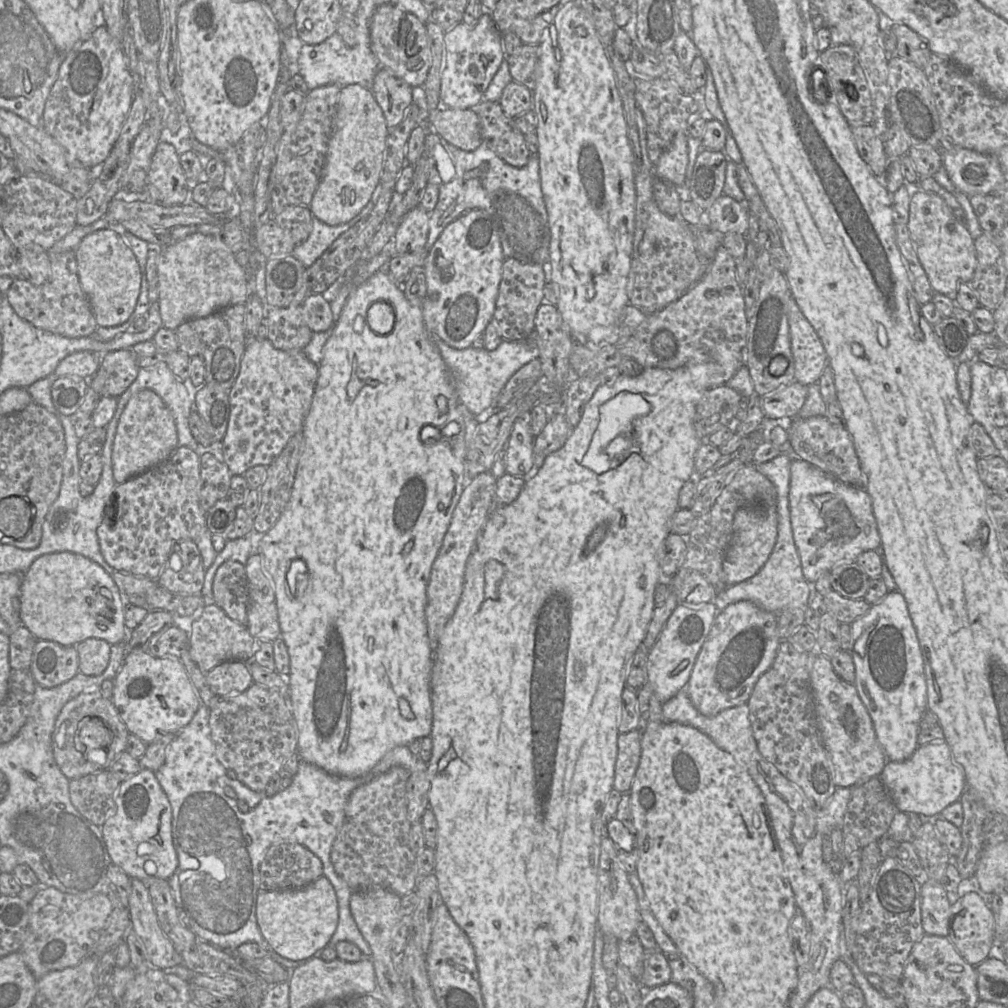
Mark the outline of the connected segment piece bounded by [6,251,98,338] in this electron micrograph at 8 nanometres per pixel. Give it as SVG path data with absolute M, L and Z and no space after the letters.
M74 251L50 256L51 274L41 285L15 278L7 292L7 300L14 311L37 328L69 338L93 335L98 325L89 300L83 291Z

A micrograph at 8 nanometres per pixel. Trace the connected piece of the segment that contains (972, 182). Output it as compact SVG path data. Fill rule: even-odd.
M961 148L947 151L943 155L942 166L956 189L969 197L990 194L994 192L996 187L1006 181L996 157L974 150Z

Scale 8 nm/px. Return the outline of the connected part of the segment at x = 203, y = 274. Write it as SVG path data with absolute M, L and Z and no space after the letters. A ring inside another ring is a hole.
M196 232L159 249L159 311L163 327L175 330L181 323L200 318L225 307L245 303L251 292L246 269L235 260L234 253L218 237Z

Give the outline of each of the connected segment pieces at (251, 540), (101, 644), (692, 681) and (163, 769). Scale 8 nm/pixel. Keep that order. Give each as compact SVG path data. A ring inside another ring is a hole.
M251 533L249 536L227 540L224 549L217 553L212 565L206 570L201 592L205 603L213 603L212 584L217 569L226 561L237 561L243 565L255 551L256 538L260 535Z
M89 638L75 646L79 672L88 676L102 674L108 667L111 645L102 639Z
M742 600L718 612L685 687L694 707L704 716L748 702L755 684L773 664L781 638L778 615Z
M200 704L191 722L176 734L175 739L166 748L165 762L155 773L172 807L172 836L178 856L178 867L168 882L185 925L198 939L220 949L236 952L242 944L253 942L265 949L268 957L288 970L304 965L308 960L292 961L274 953L262 936L256 918L256 902L260 891L259 868L267 850L275 844L299 843L321 860L323 875L330 881L336 893L339 919L328 946L335 948L338 942L348 941L356 945L364 957L371 959L371 948L359 931L350 911L350 897L353 890L337 875L332 865L330 859L332 844L344 823L345 806L349 796L356 787L394 766L404 767L411 772L417 770L418 763L423 762L405 745L389 750L370 771L358 777L334 775L301 760L290 786L268 797L251 790L238 779L234 780L227 776L226 768L216 756L209 720L210 708ZM239 800L246 801L251 810L242 813L238 808Z

